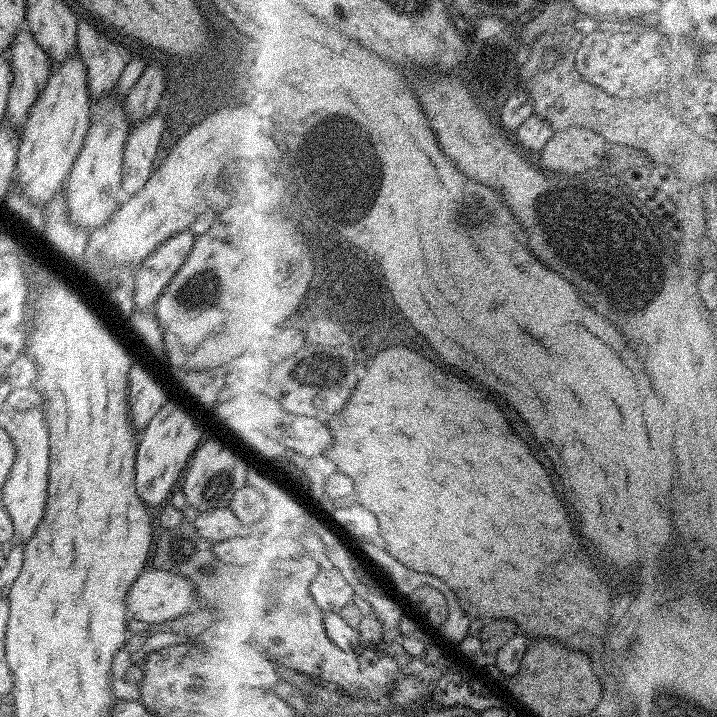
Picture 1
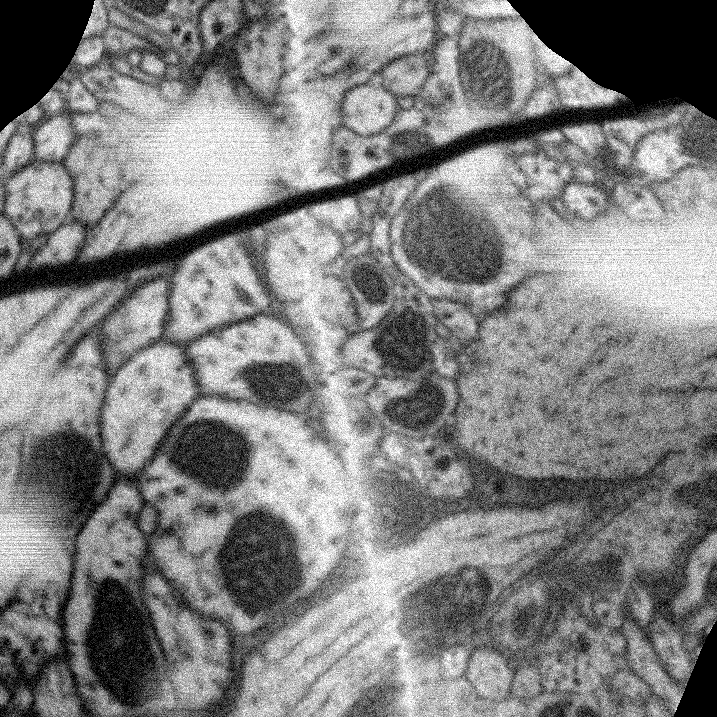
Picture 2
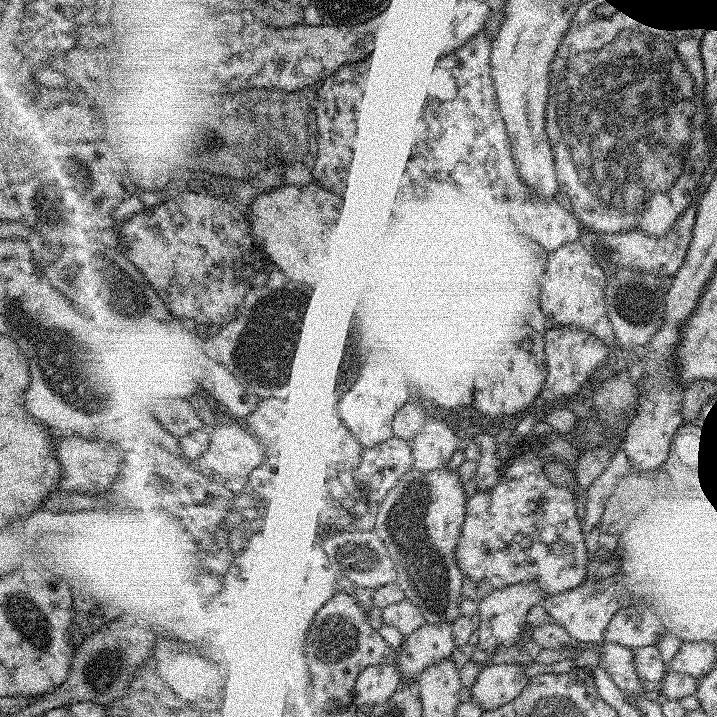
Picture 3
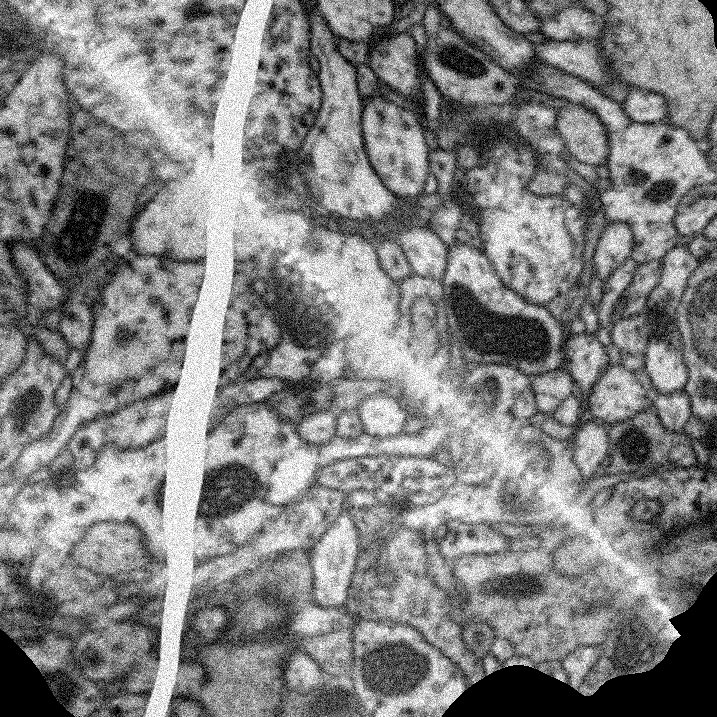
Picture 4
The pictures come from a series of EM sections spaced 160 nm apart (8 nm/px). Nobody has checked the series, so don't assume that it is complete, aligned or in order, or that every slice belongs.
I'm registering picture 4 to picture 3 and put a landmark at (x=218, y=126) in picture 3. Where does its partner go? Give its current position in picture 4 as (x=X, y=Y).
(x=62, y=218)

